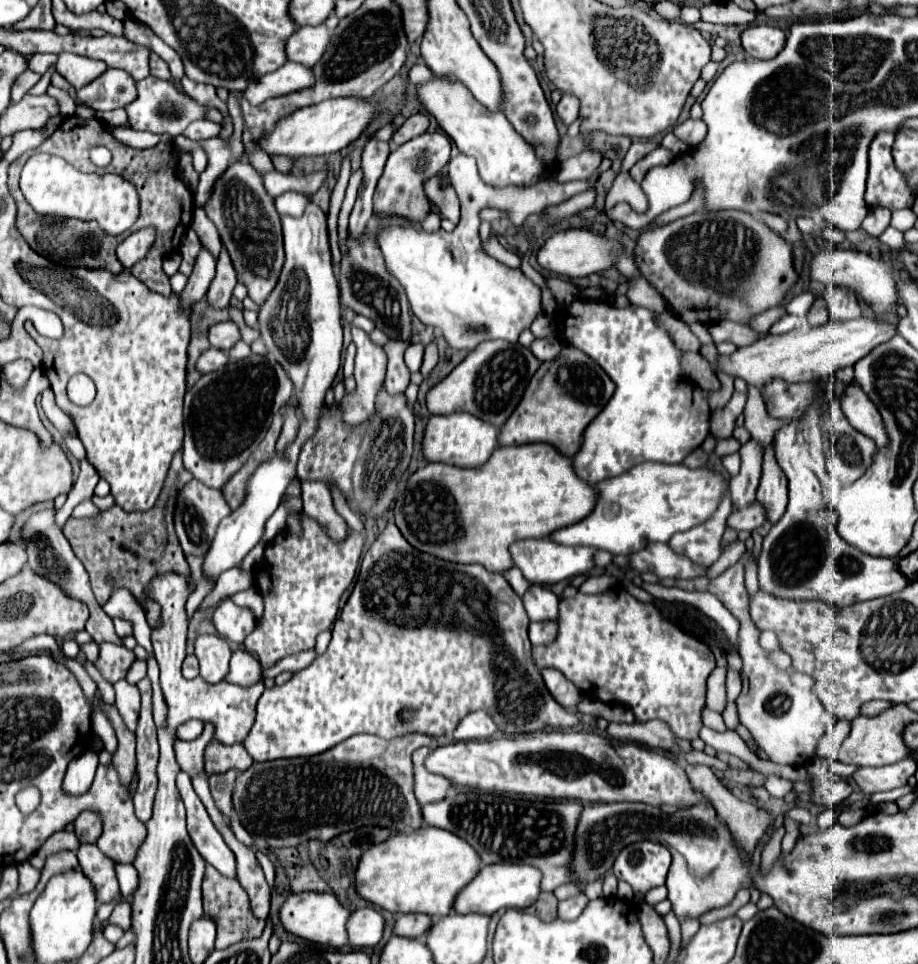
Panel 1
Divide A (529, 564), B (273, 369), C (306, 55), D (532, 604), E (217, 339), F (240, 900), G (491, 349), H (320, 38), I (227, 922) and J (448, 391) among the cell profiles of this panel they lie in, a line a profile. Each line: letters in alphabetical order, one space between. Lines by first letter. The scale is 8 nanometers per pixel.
A
B
C H
D
E
F I
G J

